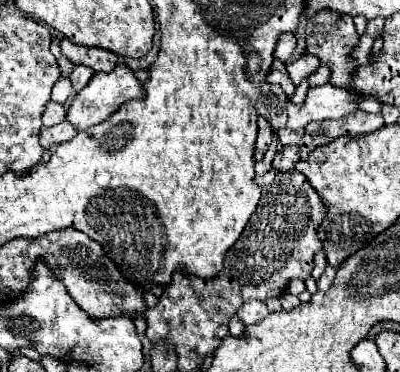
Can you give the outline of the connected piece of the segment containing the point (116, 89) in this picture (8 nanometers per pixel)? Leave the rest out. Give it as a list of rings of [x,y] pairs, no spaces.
[[[119,60],[117,66],[115,66],[111,72],[107,72],[107,74],[105,74],[105,72],[99,72],[99,74],[95,74],[95,76],[91,78],[91,82],[87,84],[87,88],[83,88],[83,90],[75,96],[73,104],[69,106],[67,120],[69,120],[75,128],[85,130],[85,128],[89,128],[89,126],[93,126],[93,124],[99,124],[99,122],[107,120],[107,118],[109,118],[113,112],[117,112],[119,106],[125,104],[127,100],[137,100],[137,98],[143,98],[143,96],[145,96],[143,84],[135,78],[133,70],[131,70],[123,60]]]

